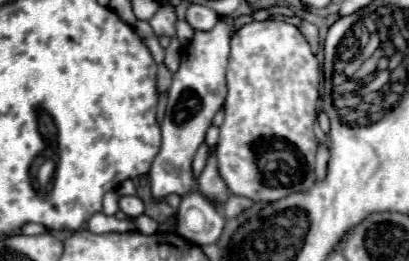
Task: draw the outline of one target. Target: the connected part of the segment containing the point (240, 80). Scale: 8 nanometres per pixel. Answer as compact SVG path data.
M251 21L231 37L225 121L219 127L217 167L233 195L271 203L315 183L315 101L319 63L303 33L283 21Z

